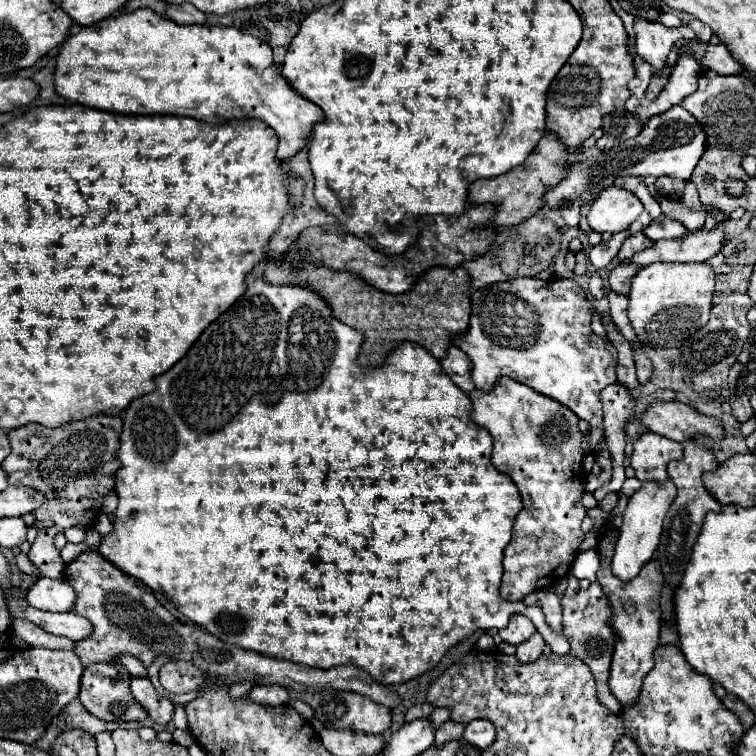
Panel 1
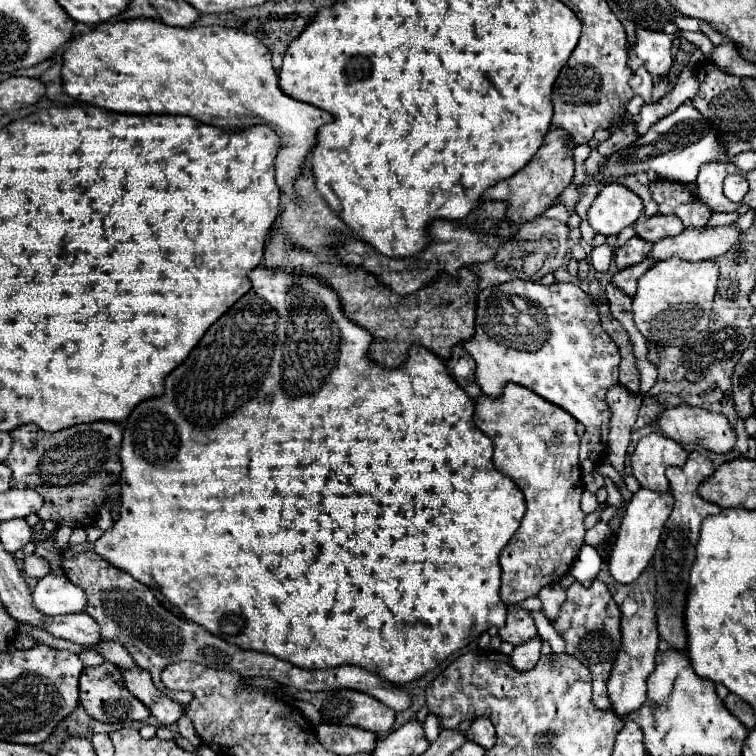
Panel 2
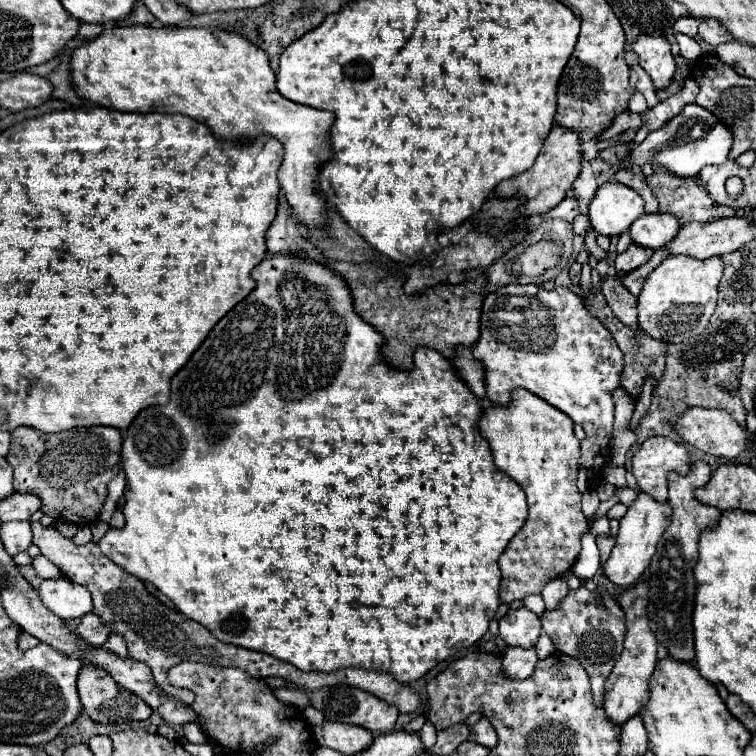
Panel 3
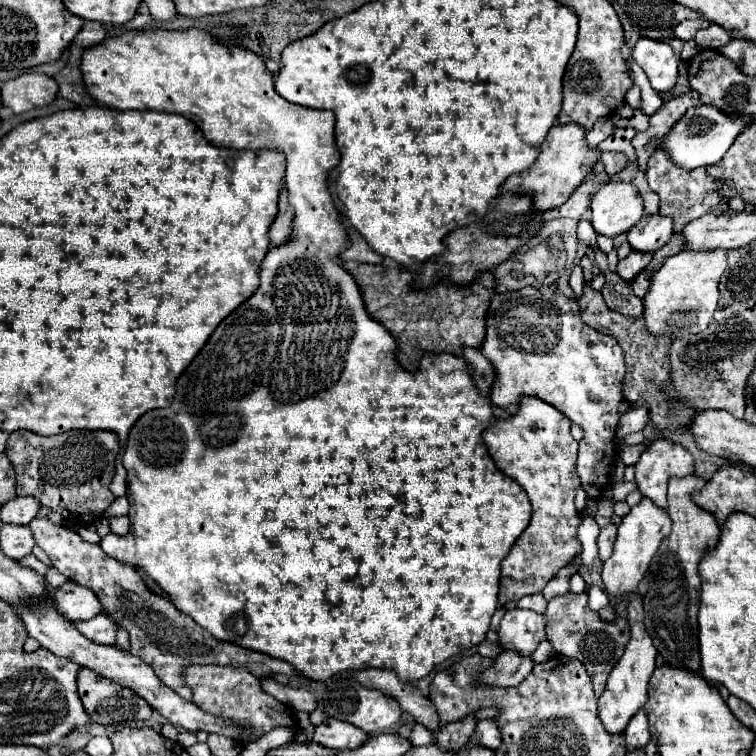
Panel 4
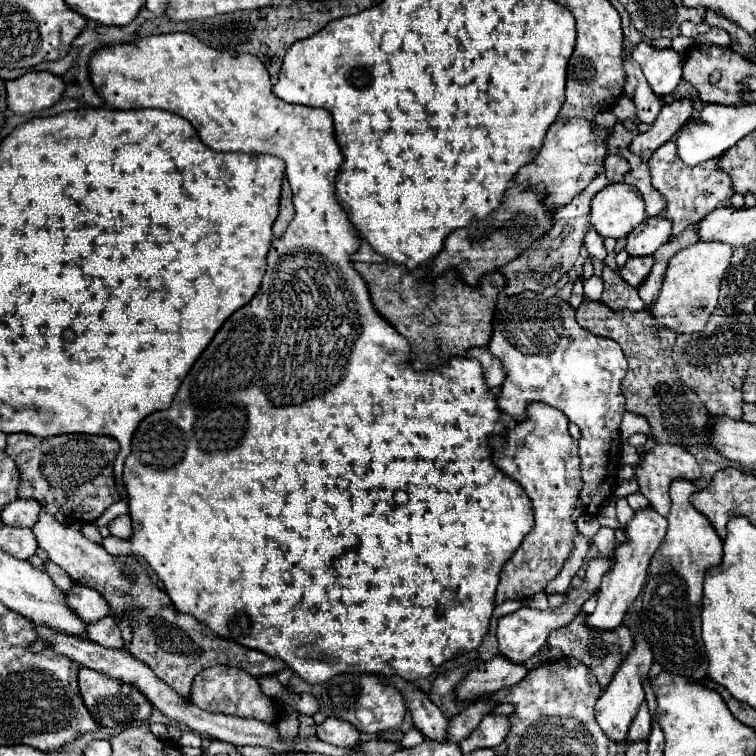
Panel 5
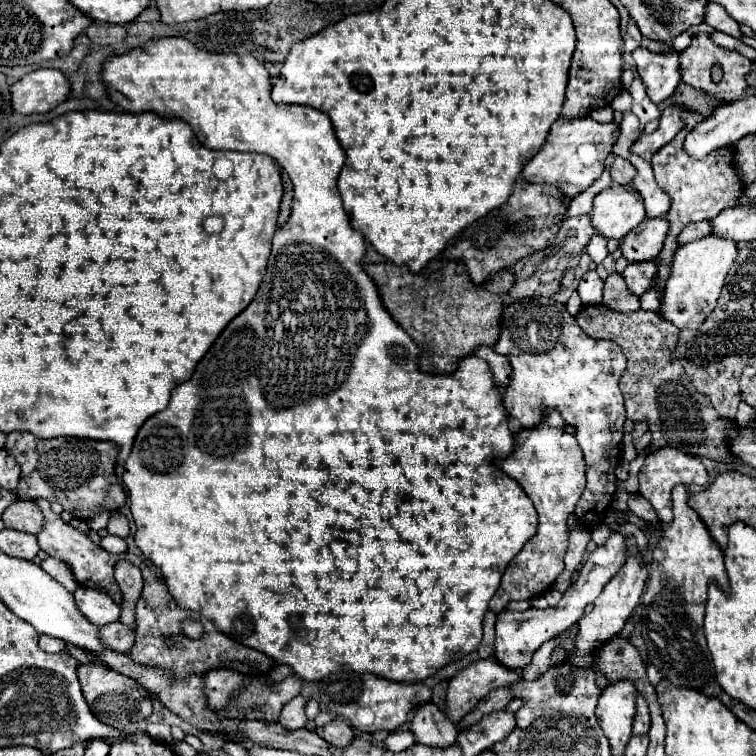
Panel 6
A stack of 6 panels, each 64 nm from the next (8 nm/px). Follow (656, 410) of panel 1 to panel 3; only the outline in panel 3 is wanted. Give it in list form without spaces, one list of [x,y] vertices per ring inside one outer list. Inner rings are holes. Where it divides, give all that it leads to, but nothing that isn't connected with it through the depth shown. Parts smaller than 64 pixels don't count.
[[[686,408],[682,414],[678,414],[678,418],[672,422],[674,432],[690,446],[704,450],[706,454],[712,456],[724,456],[724,458],[738,458],[738,454],[746,448],[750,448],[750,444],[754,442],[754,434],[750,434],[748,430],[740,428],[736,424],[736,420],[732,420],[732,416],[728,416],[726,412],[720,410],[708,410],[708,408]]]

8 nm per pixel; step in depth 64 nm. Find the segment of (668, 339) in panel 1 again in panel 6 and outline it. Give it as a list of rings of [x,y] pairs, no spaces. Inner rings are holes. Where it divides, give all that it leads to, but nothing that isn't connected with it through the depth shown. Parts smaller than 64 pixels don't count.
[[[704,236],[700,240],[680,246],[672,260],[672,272],[666,280],[660,298],[660,316],[680,330],[698,330],[708,314],[716,308],[716,300],[724,286],[724,278],[736,260],[736,242],[718,236]]]

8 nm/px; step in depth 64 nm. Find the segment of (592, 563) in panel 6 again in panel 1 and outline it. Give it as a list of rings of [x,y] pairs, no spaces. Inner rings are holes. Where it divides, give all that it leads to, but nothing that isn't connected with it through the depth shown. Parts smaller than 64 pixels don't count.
[[[512,614],[510,624],[502,628],[498,634],[508,644],[522,644],[536,632],[536,626],[524,614]]]

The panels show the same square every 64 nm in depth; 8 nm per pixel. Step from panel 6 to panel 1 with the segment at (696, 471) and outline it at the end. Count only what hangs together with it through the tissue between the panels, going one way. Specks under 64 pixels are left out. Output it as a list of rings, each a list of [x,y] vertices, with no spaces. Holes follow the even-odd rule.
[[[644,432],[632,446],[634,446],[634,452],[630,456],[632,468],[636,470],[636,478],[642,482],[666,480],[668,462],[680,460],[680,456],[682,456],[680,442],[668,440],[660,434],[652,434],[652,432]]]

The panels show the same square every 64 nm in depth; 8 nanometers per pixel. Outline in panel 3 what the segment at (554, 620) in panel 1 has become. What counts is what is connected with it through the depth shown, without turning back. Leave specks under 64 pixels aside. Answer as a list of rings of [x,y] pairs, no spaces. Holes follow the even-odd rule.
[[[558,576],[556,580],[548,582],[542,590],[542,598],[544,598],[544,604],[546,604],[546,610],[554,610],[562,598],[568,594],[568,584],[564,580],[564,576]]]

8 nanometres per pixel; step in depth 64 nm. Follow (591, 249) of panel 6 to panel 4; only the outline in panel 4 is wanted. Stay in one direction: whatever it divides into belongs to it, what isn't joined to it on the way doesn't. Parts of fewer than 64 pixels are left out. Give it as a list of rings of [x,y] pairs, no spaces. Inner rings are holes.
[[[588,220],[578,222],[578,238],[586,246],[596,246],[596,232],[594,232],[594,228],[592,228],[592,224]]]

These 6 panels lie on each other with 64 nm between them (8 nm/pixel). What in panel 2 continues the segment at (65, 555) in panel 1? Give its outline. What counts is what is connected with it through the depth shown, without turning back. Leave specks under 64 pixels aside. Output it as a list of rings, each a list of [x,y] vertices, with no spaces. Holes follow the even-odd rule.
[[[254,268],[248,278],[252,282],[250,292],[222,314],[190,356],[166,376],[164,396],[140,402],[124,420],[120,518],[94,544],[86,541],[70,545],[70,551],[98,552],[112,566],[162,592],[188,620],[240,648],[266,652],[300,668],[354,664],[392,684],[418,680],[488,628],[506,624],[508,606],[498,596],[502,572],[498,560],[526,512],[524,496],[508,476],[496,472],[492,464],[494,444],[472,420],[474,402],[448,376],[438,356],[414,344],[400,368],[370,368],[370,336],[344,318],[330,288],[310,276],[268,272],[266,268]]]

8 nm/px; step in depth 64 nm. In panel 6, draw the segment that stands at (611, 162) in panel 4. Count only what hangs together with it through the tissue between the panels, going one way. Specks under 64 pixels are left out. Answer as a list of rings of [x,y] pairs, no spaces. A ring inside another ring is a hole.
[[[614,156],[612,166],[610,166],[610,176],[616,184],[630,184],[634,174],[636,174],[636,170],[628,160],[624,160],[620,156]]]

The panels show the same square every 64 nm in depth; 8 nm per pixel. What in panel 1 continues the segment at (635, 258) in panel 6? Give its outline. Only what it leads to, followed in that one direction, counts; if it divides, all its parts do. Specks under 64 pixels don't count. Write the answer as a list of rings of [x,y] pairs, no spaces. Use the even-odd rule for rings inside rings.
[[[672,218],[652,220],[652,224],[644,232],[654,242],[656,240],[664,240],[664,238],[680,238],[680,236],[688,236],[690,234],[690,230],[684,228],[684,224],[680,224],[678,220],[672,220]]]

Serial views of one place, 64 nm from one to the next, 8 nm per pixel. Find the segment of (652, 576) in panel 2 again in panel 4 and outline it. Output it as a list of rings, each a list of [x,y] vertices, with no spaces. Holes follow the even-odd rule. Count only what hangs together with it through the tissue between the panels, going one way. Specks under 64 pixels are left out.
[[[636,594],[634,600],[628,602],[628,624],[630,624],[630,640],[626,644],[626,652],[614,666],[614,670],[608,676],[606,688],[602,696],[598,698],[598,712],[604,728],[608,732],[616,734],[622,732],[628,724],[628,720],[646,704],[648,700],[648,680],[656,668],[656,648],[652,644],[652,638],[648,636],[644,624],[642,624],[644,612],[642,612],[642,596]]]

